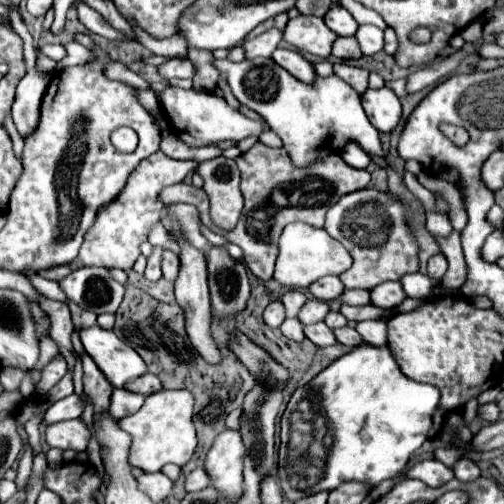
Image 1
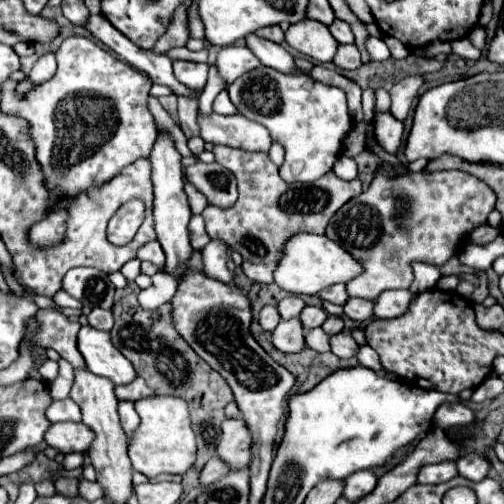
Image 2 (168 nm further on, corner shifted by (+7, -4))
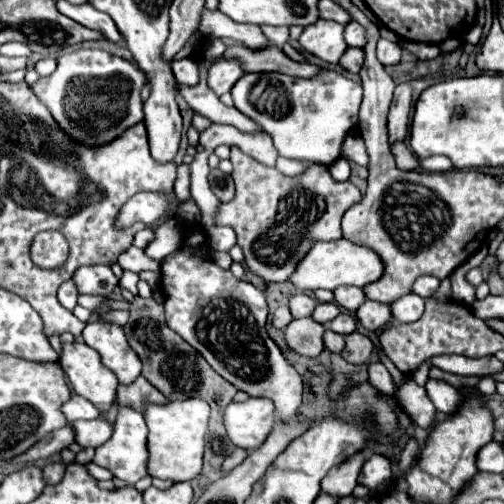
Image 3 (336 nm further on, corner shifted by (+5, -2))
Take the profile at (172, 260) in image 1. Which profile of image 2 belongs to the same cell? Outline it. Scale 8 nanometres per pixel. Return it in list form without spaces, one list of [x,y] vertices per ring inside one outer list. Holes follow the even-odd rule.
[[[154,240],[154,242],[148,242],[148,244],[140,246],[138,258],[140,258],[140,260],[150,260],[152,264],[162,266],[162,264],[164,264],[164,250],[162,250],[160,242]]]

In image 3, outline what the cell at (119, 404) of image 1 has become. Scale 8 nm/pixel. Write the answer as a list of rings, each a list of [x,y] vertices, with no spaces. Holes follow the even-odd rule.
[[[118,406],[118,414],[116,414],[116,422],[114,422],[114,434],[108,442],[104,442],[102,446],[96,448],[92,462],[102,466],[102,468],[108,468],[114,474],[114,478],[128,482],[128,486],[134,486],[140,478],[146,476],[146,458],[148,458],[146,434],[148,434],[148,428],[146,428],[144,416],[134,408]]]

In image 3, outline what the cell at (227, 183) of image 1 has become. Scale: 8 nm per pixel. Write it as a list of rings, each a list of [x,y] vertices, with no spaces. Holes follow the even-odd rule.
[[[214,168],[208,176],[210,188],[220,202],[230,202],[234,198],[234,180],[230,174],[224,174],[220,168]]]

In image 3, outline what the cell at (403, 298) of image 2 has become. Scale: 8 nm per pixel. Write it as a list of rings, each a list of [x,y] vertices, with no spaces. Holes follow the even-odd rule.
[[[410,292],[410,294],[404,294],[398,300],[394,300],[390,304],[390,310],[392,310],[392,318],[396,322],[414,322],[424,312],[424,300],[418,294]]]

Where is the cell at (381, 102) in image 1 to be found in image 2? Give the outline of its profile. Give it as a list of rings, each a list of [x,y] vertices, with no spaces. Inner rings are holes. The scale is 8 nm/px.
[[[376,114],[374,116],[374,132],[376,132],[376,140],[378,144],[388,152],[394,154],[398,152],[400,144],[402,144],[402,124],[392,118],[392,114]]]

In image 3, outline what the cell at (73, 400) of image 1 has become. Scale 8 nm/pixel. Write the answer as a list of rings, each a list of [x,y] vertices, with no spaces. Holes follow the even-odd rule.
[[[70,396],[70,400],[62,404],[62,414],[66,416],[68,422],[98,418],[98,410],[86,398],[80,398],[80,396]]]

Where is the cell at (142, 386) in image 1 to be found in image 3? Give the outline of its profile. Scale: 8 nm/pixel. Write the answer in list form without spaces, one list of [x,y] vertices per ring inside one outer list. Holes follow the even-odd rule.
[[[138,376],[132,384],[118,386],[118,404],[126,404],[126,406],[138,408],[142,412],[142,406],[146,402],[164,404],[166,396],[162,392],[158,392],[144,376]]]

